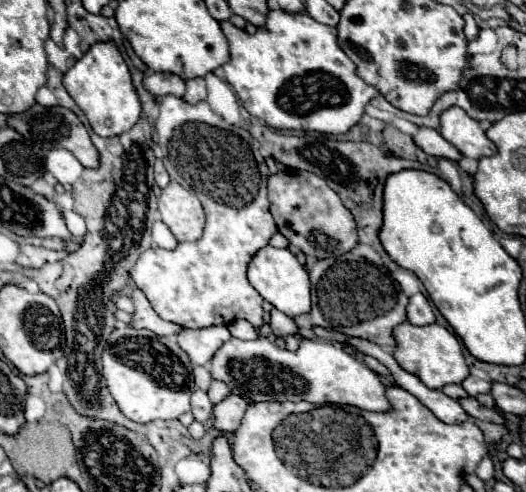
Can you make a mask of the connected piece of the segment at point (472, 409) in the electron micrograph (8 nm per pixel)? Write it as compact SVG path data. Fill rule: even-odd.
M466 396L466 398L460 398L460 400L458 400L458 404L460 404L460 406L464 408L464 412L466 412L468 416L472 416L472 418L488 420L488 422L496 422L496 424L504 424L502 414L498 414L498 412L494 412L494 410L486 410L484 406L480 406L480 404L478 404L478 400L476 400L476 398Z

